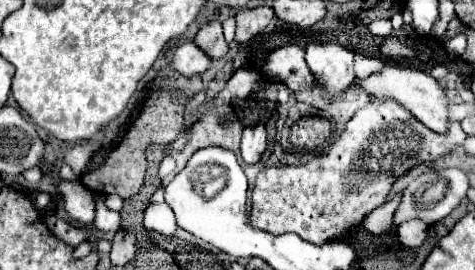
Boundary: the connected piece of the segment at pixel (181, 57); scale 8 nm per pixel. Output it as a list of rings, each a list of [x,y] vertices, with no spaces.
[[[185,41],[183,45],[179,45],[175,49],[171,67],[179,75],[191,77],[191,75],[199,75],[199,73],[207,71],[209,69],[209,63],[211,63],[211,59],[199,47],[195,47],[193,41]]]

